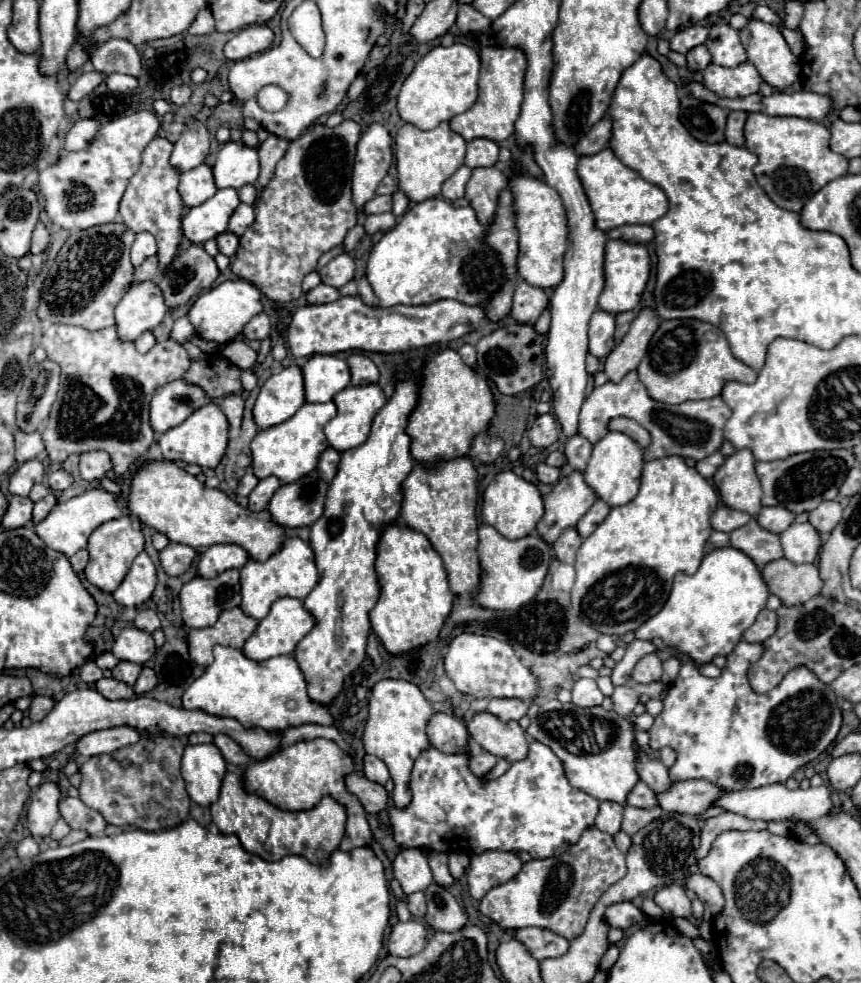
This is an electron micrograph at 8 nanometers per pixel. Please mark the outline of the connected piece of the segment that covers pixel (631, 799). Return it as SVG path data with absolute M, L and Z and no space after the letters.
M639 781L635 789L629 793L627 805L641 807L641 809L653 809L653 807L659 807L659 801L657 801L657 795L643 781Z

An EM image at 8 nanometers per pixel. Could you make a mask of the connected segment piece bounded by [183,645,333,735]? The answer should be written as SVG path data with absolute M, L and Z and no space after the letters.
M215 645L213 655L215 661L183 693L185 709L199 709L215 717L231 717L247 729L261 727L275 735L303 723L333 725L329 707L309 699L307 681L293 655L281 655L267 661L253 661L245 657L241 649L225 645Z

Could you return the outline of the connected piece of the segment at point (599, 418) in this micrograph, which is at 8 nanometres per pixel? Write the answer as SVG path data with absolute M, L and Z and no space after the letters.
M629 371L619 383L607 381L605 385L595 387L593 393L585 399L579 415L579 435L589 439L591 443L597 443L609 433L609 421L613 417L629 417L651 433L651 455L645 455L645 459L679 455L701 461L707 455L719 451L723 443L723 427L731 417L731 409L721 397L713 397L707 401L685 401L679 405L665 405L653 401L647 395L645 385L639 381L637 371Z

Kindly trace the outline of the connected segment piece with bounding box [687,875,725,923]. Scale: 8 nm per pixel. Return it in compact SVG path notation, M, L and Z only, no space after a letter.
M691 875L687 879L687 887L693 889L697 893L697 897L701 899L701 903L705 905L703 921L713 923L715 915L719 915L725 907L725 897L723 897L719 885L715 885L715 881L711 881L705 875Z

